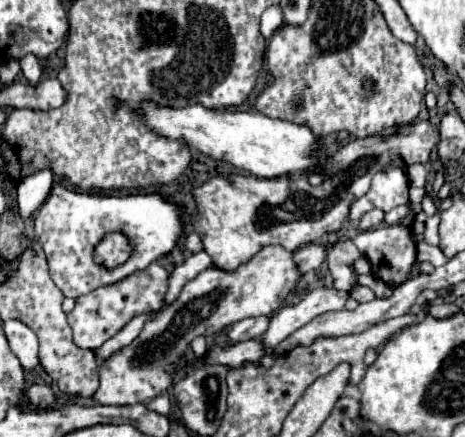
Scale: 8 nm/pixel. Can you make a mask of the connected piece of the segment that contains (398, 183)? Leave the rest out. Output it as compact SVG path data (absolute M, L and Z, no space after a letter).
M394 165L374 175L370 191L366 193L366 197L360 197L358 201L352 203L348 217L351 220L359 220L362 213L374 207L382 211L390 211L406 203L408 203L408 175L402 167Z

